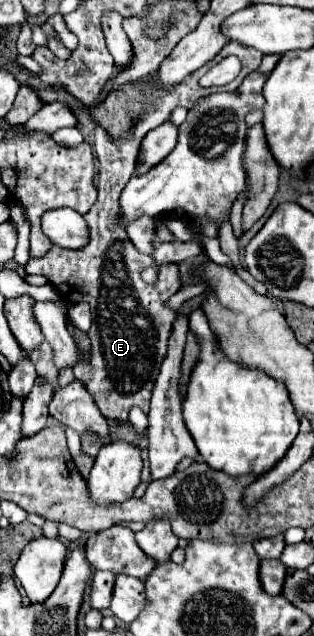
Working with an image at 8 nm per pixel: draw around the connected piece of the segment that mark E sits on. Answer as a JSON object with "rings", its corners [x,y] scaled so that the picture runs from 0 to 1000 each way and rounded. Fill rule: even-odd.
{"rings":[[[736,64],[704,77],[704,83],[678,96],[666,96],[659,102],[608,115],[570,134],[551,134],[538,143],[500,143],[494,156],[475,165],[462,165],[462,178],[443,181],[443,187],[430,187],[404,215],[366,219],[347,209],[334,209],[334,203],[322,200],[303,203],[303,241],[315,250],[315,288],[309,288],[315,313],[271,338],[271,347],[290,363],[283,385],[252,395],[213,395],[169,385],[143,404],[92,407],[80,420],[86,429],[143,432],[156,445],[182,451],[194,467],[201,467],[201,458],[220,458],[213,470],[226,464],[290,480],[290,492],[296,492],[296,511],[283,517],[290,571],[271,571],[258,564],[264,558],[252,555],[252,568],[232,586],[245,599],[264,599],[271,612],[296,621],[296,631],[315,640],[315,646],[347,659],[411,662],[417,640],[443,640],[455,649],[475,649],[481,612],[506,590],[513,568],[532,555],[532,536],[545,527],[545,511],[557,505],[557,489],[538,486],[525,476],[576,451],[570,420],[557,414],[513,417],[500,448],[455,445],[449,426],[475,420],[487,410],[475,401],[443,398],[417,385],[392,351],[366,354],[366,341],[379,341],[379,307],[430,269],[430,253],[436,253],[430,244],[443,241],[443,225],[468,212],[468,206],[525,193],[557,168],[576,165],[589,171],[608,171],[627,162],[627,156],[691,143],[691,140],[634,137],[634,124],[723,86],[755,86],[774,99],[768,118],[723,134],[723,143],[755,143],[774,121],[806,115],[825,105],[838,83],[825,83],[818,77],[787,77],[755,64]]]}

